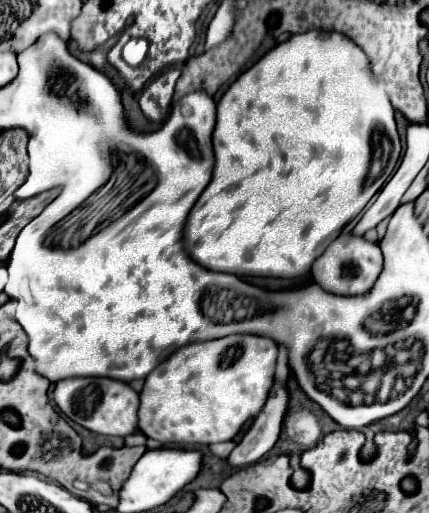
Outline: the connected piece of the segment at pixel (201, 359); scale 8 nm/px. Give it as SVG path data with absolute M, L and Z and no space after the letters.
M228 335L214 341L190 343L162 361L144 381L140 391L140 431L164 445L212 445L230 441L242 425L262 411L270 387L274 385L278 345L268 337L258 335Z

